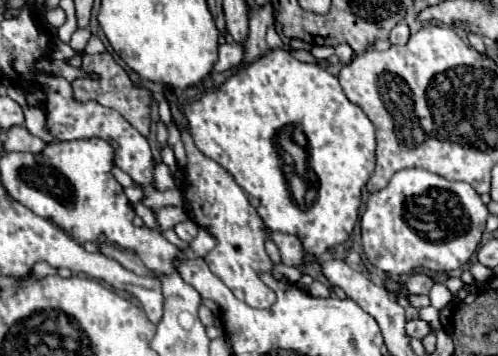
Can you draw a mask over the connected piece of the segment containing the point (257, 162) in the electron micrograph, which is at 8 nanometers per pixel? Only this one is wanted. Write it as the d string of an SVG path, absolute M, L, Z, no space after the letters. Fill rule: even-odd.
M273 49L227 79L215 93L203 95L199 101L183 107L183 113L189 121L189 131L197 149L217 161L247 195L259 199L257 213L269 229L299 237L303 251L317 257L351 237L351 231L359 221L361 191L375 171L375 125L345 97L337 77L327 67L303 63L289 51ZM299 131L307 141L305 163L311 169L311 177L287 179L283 149L289 141L295 143L293 133Z

